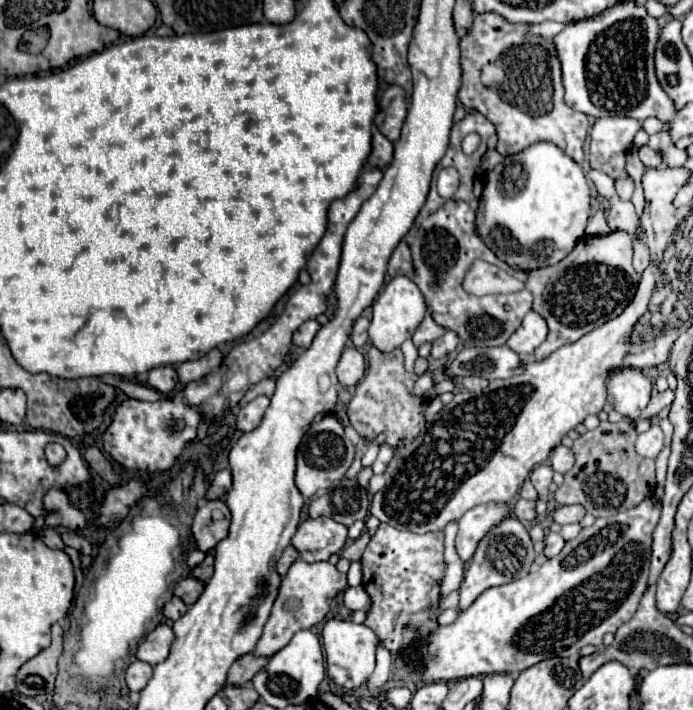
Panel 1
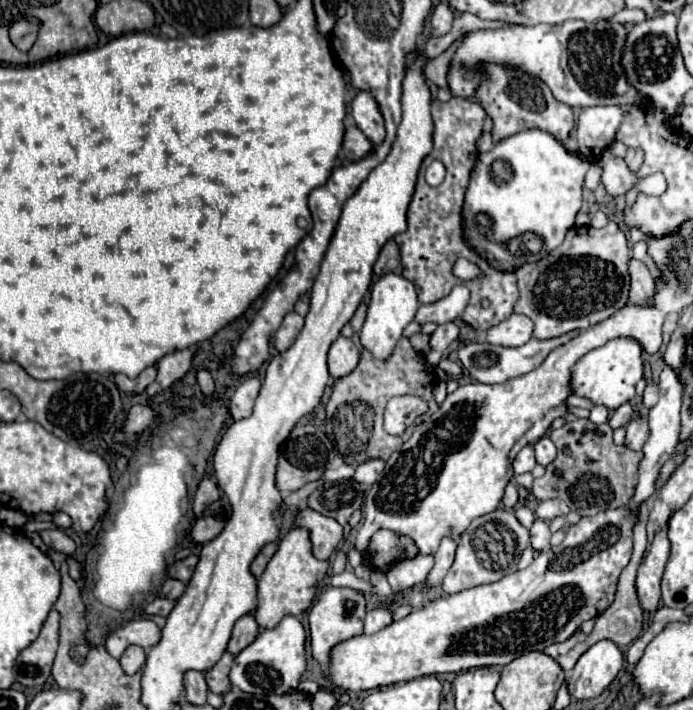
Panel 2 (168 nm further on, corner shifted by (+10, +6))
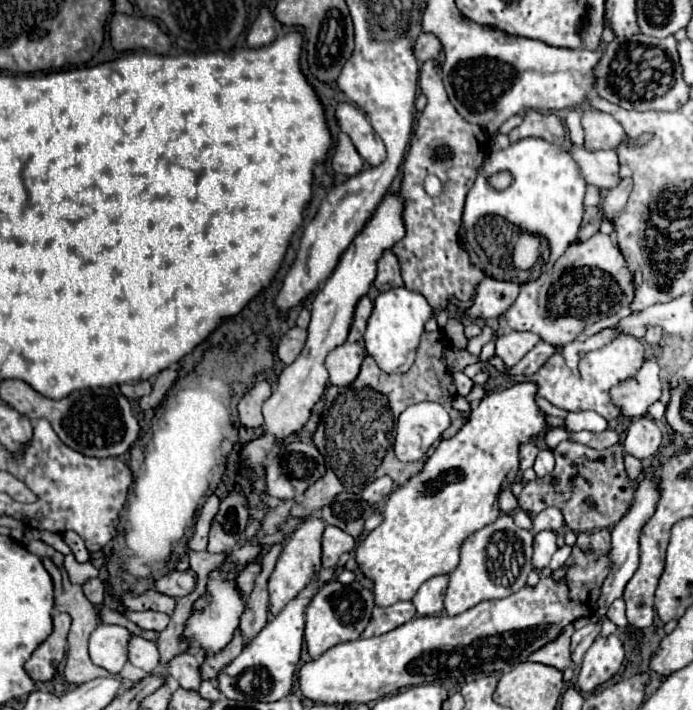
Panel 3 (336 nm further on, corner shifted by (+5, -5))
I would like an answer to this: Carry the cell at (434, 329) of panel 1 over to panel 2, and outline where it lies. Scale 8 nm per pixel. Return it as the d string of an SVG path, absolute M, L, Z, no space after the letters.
M457 284L449 296L441 298L437 302L431 302L431 304L421 304L415 314L415 322L419 322L419 324L453 322L455 318L459 318L463 314L467 302L469 302L469 288L463 284Z

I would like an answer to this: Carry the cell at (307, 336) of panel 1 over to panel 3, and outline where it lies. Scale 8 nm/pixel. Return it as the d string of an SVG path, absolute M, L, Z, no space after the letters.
M292 327L292 329L280 339L280 343L278 343L278 347L276 347L276 355L280 357L280 361L282 361L284 365L290 365L290 363L300 355L304 343L306 343L306 329L302 329L302 327Z

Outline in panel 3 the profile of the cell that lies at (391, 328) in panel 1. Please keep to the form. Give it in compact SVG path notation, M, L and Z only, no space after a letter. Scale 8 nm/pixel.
M394 287L386 293L380 293L374 301L374 311L368 319L368 327L364 333L364 345L368 355L378 363L378 367L386 373L404 373L414 363L416 347L420 343L420 335L424 331L424 323L434 315L432 307L420 293L408 291L404 287Z

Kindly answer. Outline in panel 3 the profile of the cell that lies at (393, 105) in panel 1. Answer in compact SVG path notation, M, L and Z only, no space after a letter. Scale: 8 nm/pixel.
M340 103L336 109L336 119L340 129L350 135L364 161L370 165L380 165L386 159L386 147L380 135L374 131L374 127L370 127L370 121L356 105Z

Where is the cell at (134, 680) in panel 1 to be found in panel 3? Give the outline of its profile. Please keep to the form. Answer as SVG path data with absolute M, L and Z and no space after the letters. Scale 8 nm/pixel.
M134 635L128 643L128 649L130 649L130 663L134 667L144 669L146 673L152 673L158 667L158 649L154 643Z

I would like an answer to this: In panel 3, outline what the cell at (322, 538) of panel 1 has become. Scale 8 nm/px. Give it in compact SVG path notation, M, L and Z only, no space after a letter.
M326 525L324 535L322 535L322 567L324 569L336 567L340 557L344 553L350 553L354 549L354 545L356 545L356 541L348 533L344 533L338 527Z

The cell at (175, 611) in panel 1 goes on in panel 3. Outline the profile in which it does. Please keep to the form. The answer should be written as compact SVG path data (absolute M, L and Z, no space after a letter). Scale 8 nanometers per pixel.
M126 611L124 615L130 621L134 621L138 627L154 629L154 631L162 631L170 621L166 613L158 613L158 611Z

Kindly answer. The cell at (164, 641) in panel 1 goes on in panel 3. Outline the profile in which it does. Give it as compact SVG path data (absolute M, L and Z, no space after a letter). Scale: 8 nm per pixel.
M98 625L90 635L90 657L110 673L120 673L128 661L128 641L132 633L120 625Z

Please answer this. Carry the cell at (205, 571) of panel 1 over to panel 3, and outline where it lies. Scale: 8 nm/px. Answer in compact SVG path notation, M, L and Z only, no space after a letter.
M192 569L188 571L172 571L160 579L156 579L156 589L164 595L170 595L174 599L180 599L188 593L192 593L196 587L196 575Z

